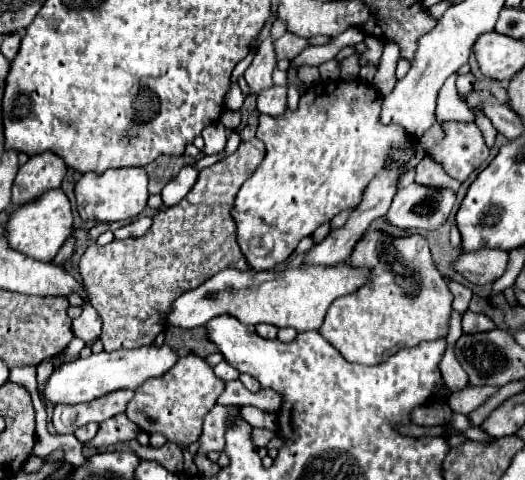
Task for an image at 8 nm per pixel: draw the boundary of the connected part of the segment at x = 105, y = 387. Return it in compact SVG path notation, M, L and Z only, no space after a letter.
M149 345L149 347L141 347L141 349L121 349L121 351L113 351L113 353L99 353L99 355L91 355L87 359L73 359L67 361L59 367L53 369L53 373L49 375L47 383L45 383L45 391L43 391L43 399L49 405L75 405L75 403L87 403L93 401L97 397L103 397L111 391L117 389L137 389L141 383L145 383L151 377L159 377L165 371L169 371L177 361L175 351L169 345Z

